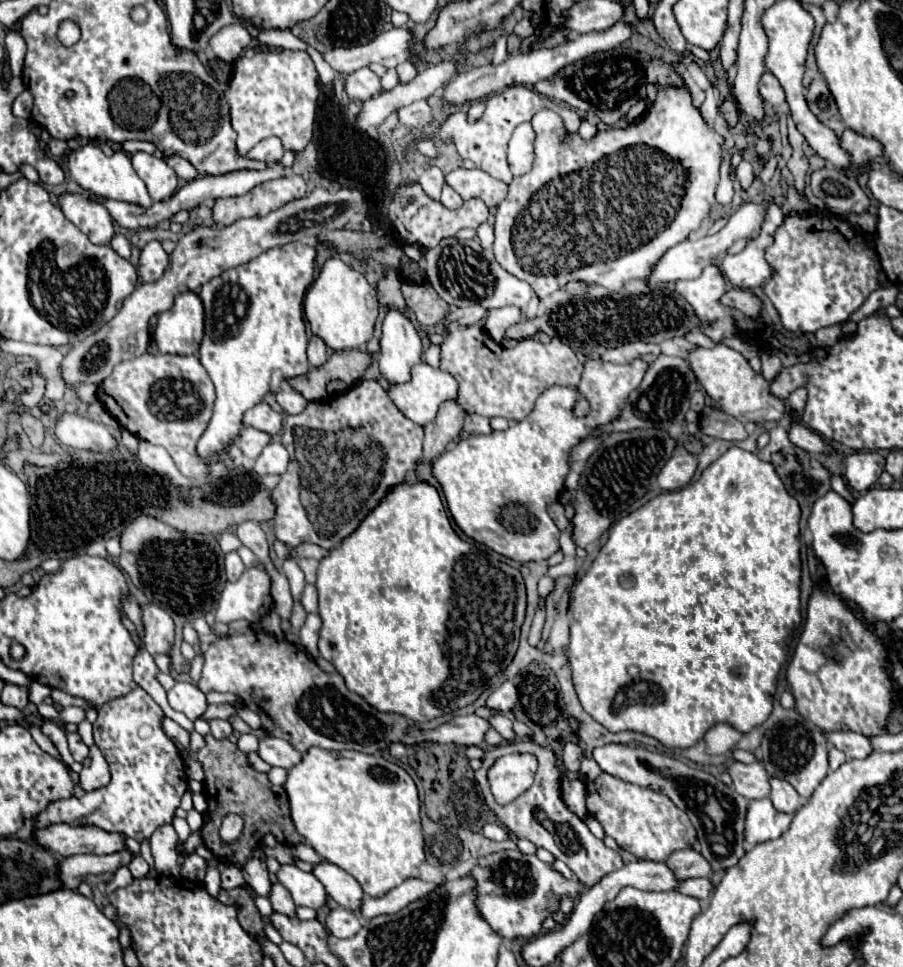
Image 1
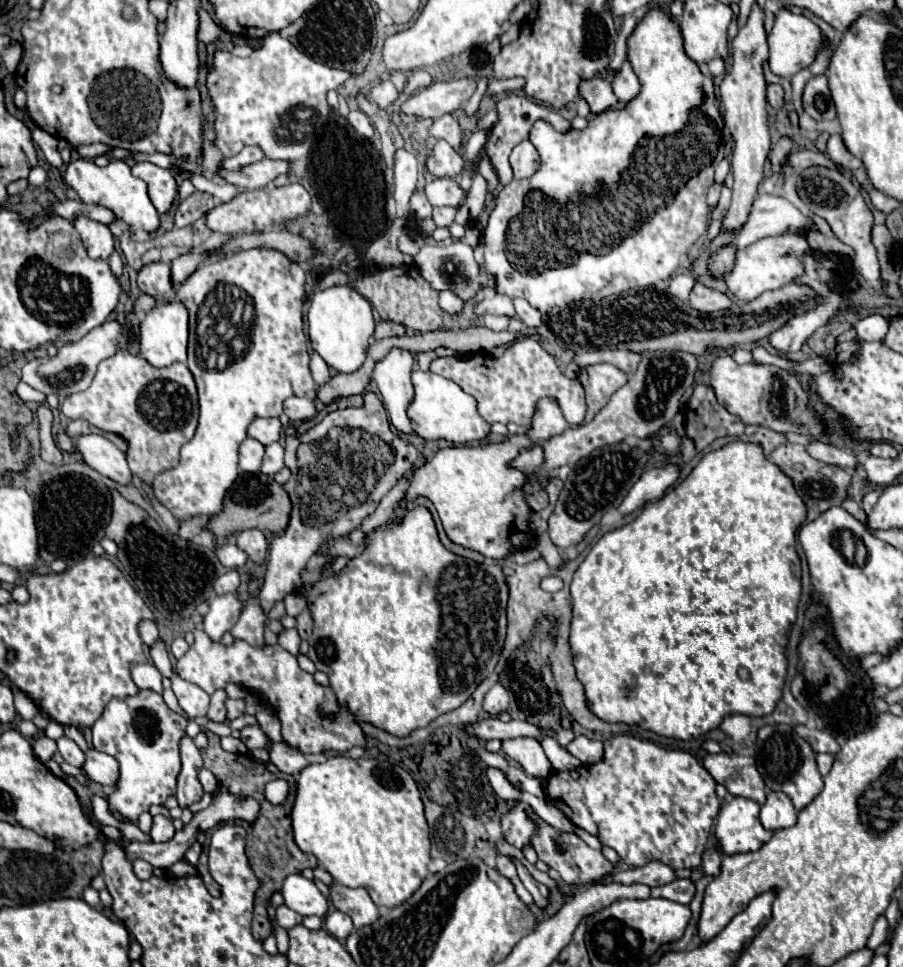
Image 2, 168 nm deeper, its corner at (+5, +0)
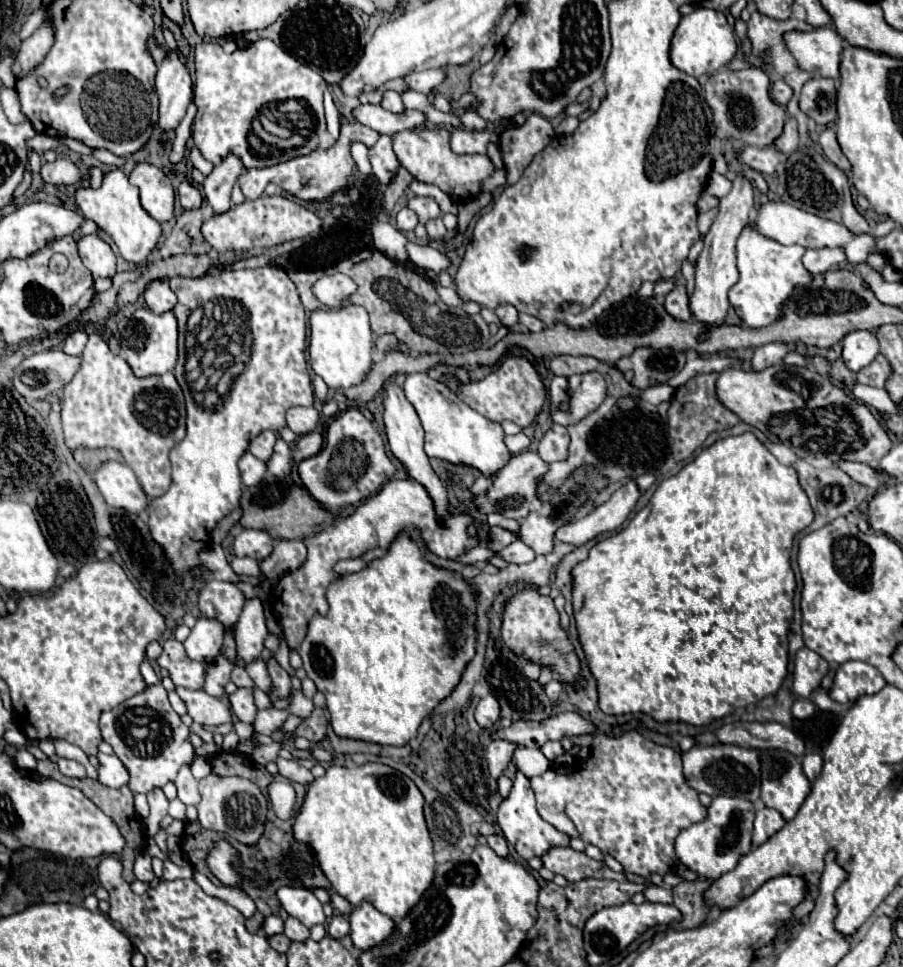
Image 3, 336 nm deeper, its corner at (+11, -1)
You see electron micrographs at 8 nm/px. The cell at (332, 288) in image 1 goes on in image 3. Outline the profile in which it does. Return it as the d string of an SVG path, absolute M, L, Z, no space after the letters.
M344 305L340 309L314 311L310 315L310 367L324 383L334 389L348 389L358 385L372 367L372 331L368 313L360 305Z

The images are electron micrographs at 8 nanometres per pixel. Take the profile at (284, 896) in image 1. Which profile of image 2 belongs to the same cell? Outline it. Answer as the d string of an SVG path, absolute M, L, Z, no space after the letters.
M282 904L282 906L276 908L276 920L278 920L278 924L280 924L282 928L288 930L288 928L300 924L300 922L302 922L302 916L300 916L298 912L290 910L286 904Z

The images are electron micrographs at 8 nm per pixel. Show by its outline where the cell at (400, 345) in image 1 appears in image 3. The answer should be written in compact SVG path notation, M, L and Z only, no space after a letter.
M390 379L386 385L384 385L384 391L386 391L386 399L384 399L384 423L386 423L386 435L388 435L388 445L390 445L390 451L392 455L404 465L406 473L410 479L414 479L416 483L424 485L424 489L428 491L432 503L434 503L434 509L436 509L436 519L440 523L444 523L448 517L450 517L450 497L448 497L448 491L444 487L444 483L440 481L440 477L434 473L432 465L430 465L430 459L428 455L424 453L424 429L420 425L420 419L412 407L412 403L404 397L404 391L402 387L398 387L394 383L394 379Z

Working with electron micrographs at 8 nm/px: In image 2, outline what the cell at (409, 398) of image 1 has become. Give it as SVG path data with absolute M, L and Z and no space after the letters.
M412 372L412 384L414 384L414 400L408 406L408 416L412 422L412 428L416 434L420 434L426 440L438 440L444 438L452 444L468 444L476 440L484 440L490 432L490 426L480 418L476 412L476 400L466 394L456 382L438 376L434 372Z

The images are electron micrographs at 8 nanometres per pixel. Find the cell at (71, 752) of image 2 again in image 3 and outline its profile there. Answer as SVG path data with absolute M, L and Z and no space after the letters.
M58 759L58 767L66 777L76 777L76 779L84 779L86 777L86 769L70 759Z

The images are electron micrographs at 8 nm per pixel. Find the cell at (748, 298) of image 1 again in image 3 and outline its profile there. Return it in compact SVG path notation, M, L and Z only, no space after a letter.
M678 285L674 287L666 299L664 299L664 309L668 311L668 315L676 317L678 321L692 321L692 315L690 315L690 309L688 309L688 295L686 295L686 287Z

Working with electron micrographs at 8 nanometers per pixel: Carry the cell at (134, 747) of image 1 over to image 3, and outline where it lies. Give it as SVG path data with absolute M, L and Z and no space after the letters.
M160 683L122 701L116 709L102 713L100 729L104 741L112 745L118 759L130 771L128 787L132 793L148 793L154 787L164 787L168 781L176 779L180 767L194 761L194 745L188 739L190 729L172 709L168 691Z

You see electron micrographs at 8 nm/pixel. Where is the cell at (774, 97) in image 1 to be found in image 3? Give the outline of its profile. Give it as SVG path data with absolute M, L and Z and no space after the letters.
M784 81L772 83L772 99L774 101L778 101L784 107L790 101L790 97L792 97L792 87L790 85L786 85Z

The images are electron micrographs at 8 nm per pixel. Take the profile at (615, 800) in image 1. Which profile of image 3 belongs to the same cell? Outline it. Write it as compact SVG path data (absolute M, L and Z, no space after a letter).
M636 731L624 733L622 737L596 735L592 741L592 755L584 759L584 763L578 761L572 767L562 767L562 771L564 774L550 768L544 775L532 777L532 789L536 793L536 807L540 817L554 825L558 831L570 837L580 837L584 843L596 845L602 853L612 855L620 863L624 861L622 867L626 873L636 873L642 877L648 877L650 873L668 873L678 863L674 855L674 839L678 833L706 817L706 807L700 805L698 793L684 781L680 753L672 747L656 745Z

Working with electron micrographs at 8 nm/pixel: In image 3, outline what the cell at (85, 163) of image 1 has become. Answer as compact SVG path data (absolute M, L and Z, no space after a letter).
M110 171L100 189L92 189L92 187L80 187L76 191L76 205L82 211L82 215L90 221L94 221L102 231L106 231L112 241L116 243L120 255L128 261L128 263L144 263L146 257L154 251L162 229L160 223L156 219L152 219L140 205L140 197L138 197L138 189L134 185L130 185L128 177L122 171Z

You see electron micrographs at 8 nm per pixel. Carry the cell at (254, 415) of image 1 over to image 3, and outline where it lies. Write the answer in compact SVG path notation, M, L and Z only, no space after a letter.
M264 431L260 433L252 443L250 443L250 453L254 457L258 457L260 461L268 461L268 457L272 455L272 449L274 449L274 443L276 443L276 435L272 431Z

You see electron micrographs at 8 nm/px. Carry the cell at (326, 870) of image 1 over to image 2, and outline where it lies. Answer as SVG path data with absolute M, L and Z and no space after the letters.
M332 882L328 900L334 904L334 908L348 914L356 928L362 928L362 926L378 920L378 908L370 900L370 896L364 888L348 888L348 886L340 886L340 884Z

